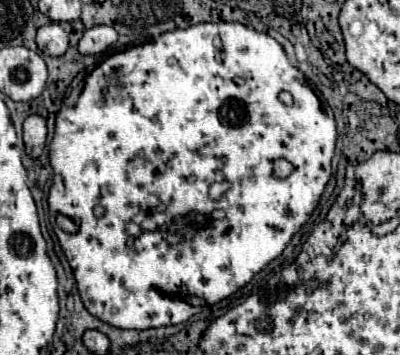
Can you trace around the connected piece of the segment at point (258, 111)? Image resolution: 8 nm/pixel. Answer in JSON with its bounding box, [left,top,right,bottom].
[49,22,329,330]

